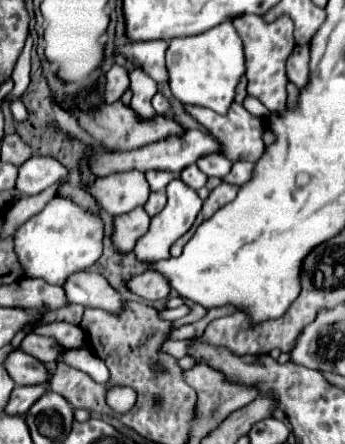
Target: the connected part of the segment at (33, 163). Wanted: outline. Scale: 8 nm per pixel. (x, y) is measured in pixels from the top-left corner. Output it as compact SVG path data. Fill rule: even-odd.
M32 156L18 170L16 188L22 194L38 194L58 182L68 180L68 170L50 156Z

